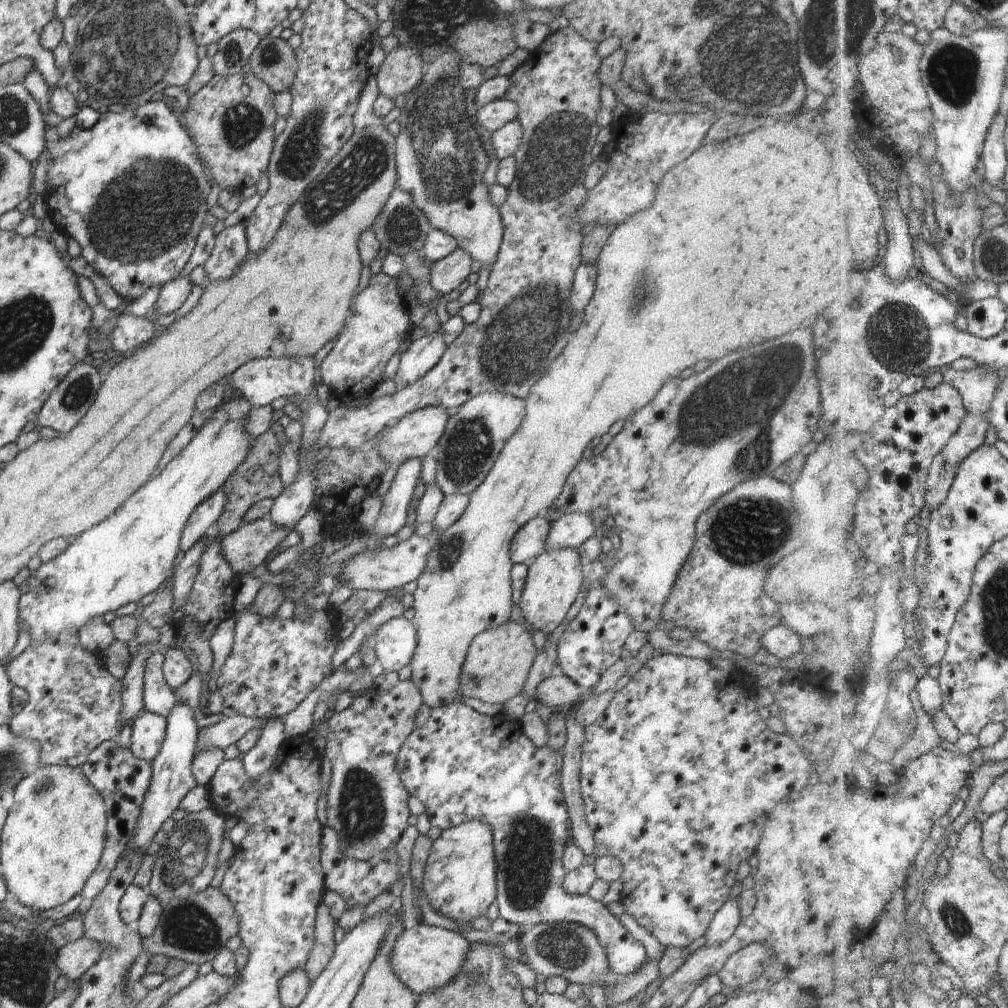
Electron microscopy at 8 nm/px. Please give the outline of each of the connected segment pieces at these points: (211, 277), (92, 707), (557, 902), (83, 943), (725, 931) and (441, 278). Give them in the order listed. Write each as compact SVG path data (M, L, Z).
M244 223L222 230L215 236L211 255L202 265L207 274L206 281L212 282L232 276L249 252Z
M65 630L42 642L31 641L22 653L5 666L5 671L13 684L26 689L29 694L27 704L20 713L10 718L7 727L16 736L38 742L41 748L40 765L81 767L92 750L104 741L115 740L120 734L123 728L123 682L108 671L105 657L98 651L93 653L82 648L78 635L74 631Z
M452 702L449 705L443 705L437 709L432 709L430 718L422 728L415 728L406 738L402 748L398 751L396 762L400 778L405 784L406 790L412 796L416 796L426 807L426 816L430 820L432 827L438 827L441 831L461 825L466 821L482 821L484 824L491 826L493 834L493 851L496 863L496 884L497 897L496 904L499 906L499 916L507 920L511 924L524 924L530 927L539 925L540 923L578 923L589 928L598 937L602 948L605 948L608 966L616 977L620 975L630 974L637 971L645 960L648 958L646 951L640 941L637 941L620 920L612 915L610 911L600 901L590 898L590 895L571 895L565 891L563 880L567 875L567 870L563 865L563 850L568 840L568 813L565 805L565 798L561 789L560 771L563 767L563 750L553 751L548 745L537 747L521 729L520 721L511 719L506 712L500 715L483 715L470 708L467 704L460 702Z
M86 937L65 944L57 950L57 971L74 983L101 957L101 948Z
M739 897L728 899L714 914L706 931L706 945L715 945L728 940L740 924Z
M458 247L454 252L436 261L431 272L432 286L438 293L450 294L466 285L473 258Z

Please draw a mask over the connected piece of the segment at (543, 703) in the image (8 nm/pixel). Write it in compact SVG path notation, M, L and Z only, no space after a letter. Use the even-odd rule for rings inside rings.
M560 673L543 680L536 690L536 700L540 709L546 712L554 706L564 706L583 699L580 694L581 686Z

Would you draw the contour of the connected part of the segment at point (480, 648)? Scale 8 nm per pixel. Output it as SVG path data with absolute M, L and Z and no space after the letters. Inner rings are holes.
M508 620L498 628L476 635L461 668L460 695L489 705L503 705L521 694L536 655L533 638L522 624Z

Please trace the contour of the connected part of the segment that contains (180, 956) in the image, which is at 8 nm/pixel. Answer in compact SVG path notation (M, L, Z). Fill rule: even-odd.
M208 887L185 899L170 899L163 907L158 926L149 937L141 939L143 956L167 956L188 965L212 962L226 942L239 934L239 914L218 887Z

